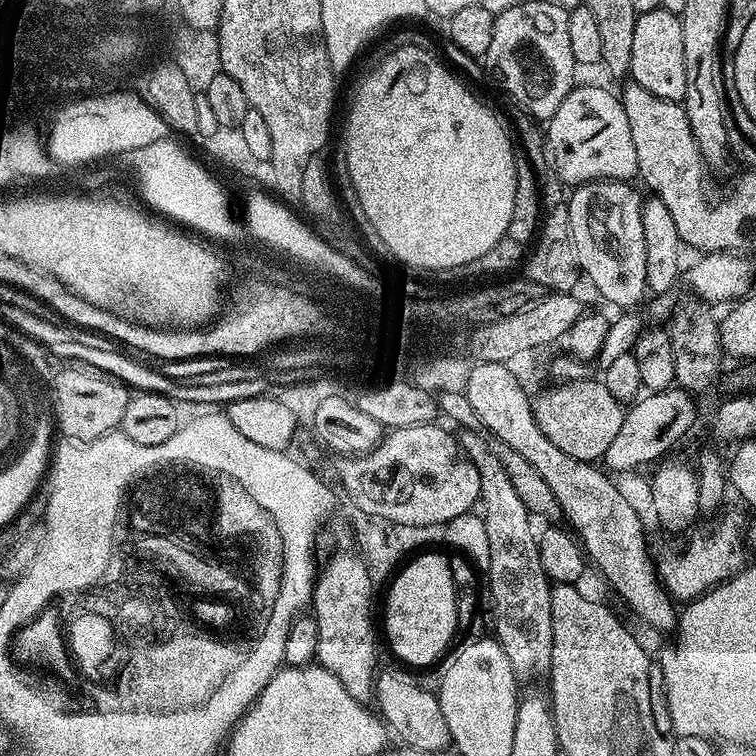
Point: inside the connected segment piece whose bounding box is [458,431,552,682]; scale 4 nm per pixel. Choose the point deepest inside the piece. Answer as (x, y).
(521, 616)

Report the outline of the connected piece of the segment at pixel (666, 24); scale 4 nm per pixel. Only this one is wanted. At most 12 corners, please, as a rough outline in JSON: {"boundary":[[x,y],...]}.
{"boundary":[[679,16],[636,17],[631,79],[658,98],[686,94]]}

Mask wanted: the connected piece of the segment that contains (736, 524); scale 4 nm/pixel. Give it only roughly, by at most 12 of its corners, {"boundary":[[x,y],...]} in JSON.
{"boundary":[[746,520],[693,527],[658,560],[673,601],[691,602],[745,567]]}

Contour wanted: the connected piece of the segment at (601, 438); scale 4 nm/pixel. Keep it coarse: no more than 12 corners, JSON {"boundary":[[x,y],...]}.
{"boundary":[[600,378],[536,396],[543,434],[571,458],[599,461],[625,405]]}

